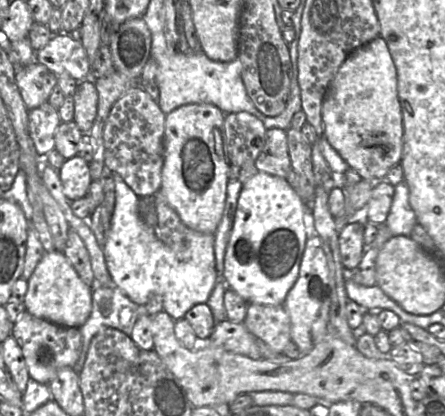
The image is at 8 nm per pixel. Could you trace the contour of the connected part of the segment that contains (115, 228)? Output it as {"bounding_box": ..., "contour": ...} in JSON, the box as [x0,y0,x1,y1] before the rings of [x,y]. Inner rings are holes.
{"bounding_box":[102,173,243,320],"contour":[[[113,173],[113,180],[115,207],[110,234],[102,249],[114,285],[138,305],[145,305],[151,297],[159,295],[165,312],[174,320],[184,318],[194,305],[207,303],[216,283],[224,280],[226,248],[243,184],[238,179],[228,181],[225,207],[215,235],[187,228],[187,237],[182,246],[167,246],[156,236],[156,228],[147,225],[140,216],[140,197],[118,173]]]}

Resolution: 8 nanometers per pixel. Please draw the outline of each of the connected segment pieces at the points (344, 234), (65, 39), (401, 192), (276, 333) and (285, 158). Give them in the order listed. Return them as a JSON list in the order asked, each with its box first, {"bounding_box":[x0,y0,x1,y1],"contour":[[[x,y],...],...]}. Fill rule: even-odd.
[{"bounding_box":[339,222,364,271],"contour":[[[364,222],[347,224],[339,233],[339,249],[344,268],[353,271],[361,262],[364,244]]]},{"bounding_box":[36,34,91,82],"contour":[[[55,34],[45,47],[36,52],[36,60],[58,76],[69,75],[78,82],[91,77],[91,65],[82,42],[69,34]]]},{"bounding_box":[385,180,417,236],"contour":[[[403,180],[395,186],[392,205],[385,224],[393,235],[410,236],[417,223],[416,214],[410,204],[409,188]]]},{"bounding_box":[244,303,292,353],"contour":[[[248,303],[244,324],[274,352],[283,353],[292,342],[291,321],[284,305]]]},{"bounding_box":[255,128,292,178],"contour":[[[279,128],[267,130],[264,148],[255,160],[255,165],[259,172],[287,178],[292,169],[287,131]]]}]

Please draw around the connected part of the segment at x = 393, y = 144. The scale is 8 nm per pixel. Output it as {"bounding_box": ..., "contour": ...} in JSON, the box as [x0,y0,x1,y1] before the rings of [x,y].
{"bounding_box":[322,36,403,182],"contour":[[[381,36],[355,50],[342,64],[323,102],[322,119],[327,140],[362,179],[370,182],[385,180],[390,169],[401,164],[403,120],[397,71],[387,43]]]}

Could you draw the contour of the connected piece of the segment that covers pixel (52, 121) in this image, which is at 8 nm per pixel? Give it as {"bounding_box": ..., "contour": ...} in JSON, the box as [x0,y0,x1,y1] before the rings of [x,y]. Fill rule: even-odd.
{"bounding_box":[29,102,61,159],"contour":[[[49,102],[29,110],[30,136],[40,159],[55,149],[55,133],[61,124],[59,112]]]}

